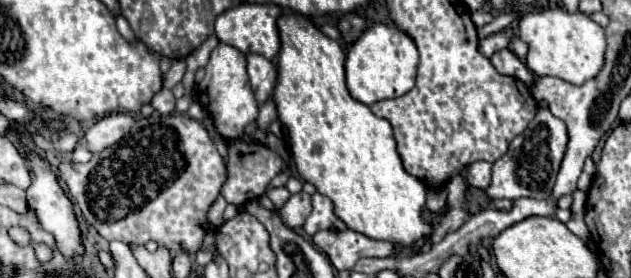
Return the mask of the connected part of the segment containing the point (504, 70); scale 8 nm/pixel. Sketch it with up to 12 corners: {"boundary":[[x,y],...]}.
{"boundary":[[506,47],[490,57],[502,75],[534,85],[534,75]]}

